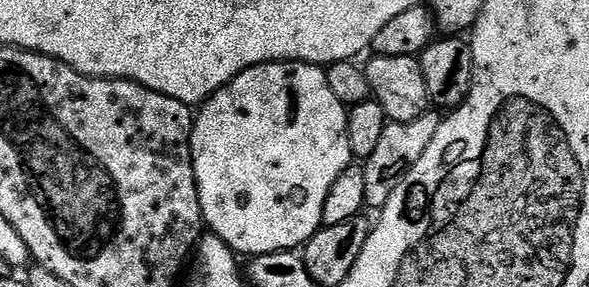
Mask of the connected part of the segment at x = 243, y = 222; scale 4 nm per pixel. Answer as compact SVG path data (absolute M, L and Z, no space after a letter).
M266 62L249 68L233 80L229 80L229 84L222 86L213 97L208 98L198 107L191 127L191 155L206 229L218 236L239 256L276 254L278 250L295 252L306 247L309 239L323 226L325 196L329 196L329 188L333 188L333 180L337 180L337 176L341 176L341 172L345 172L353 162L347 135L347 111L348 107L343 106L341 100L337 100L337 96L333 96L326 69L321 66L310 66L307 62Z

